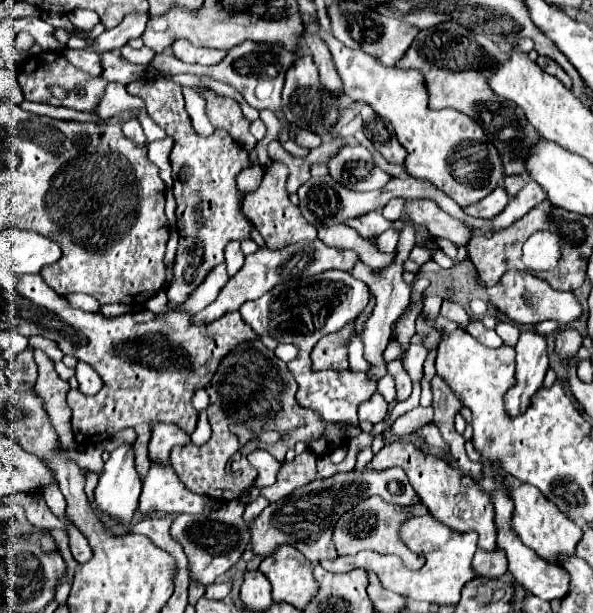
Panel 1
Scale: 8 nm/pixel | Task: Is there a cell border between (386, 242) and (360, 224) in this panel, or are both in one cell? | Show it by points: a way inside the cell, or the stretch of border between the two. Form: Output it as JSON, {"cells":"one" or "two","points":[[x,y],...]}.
{"cells":"two","points":[[375,240],[376,237],[383,234],[386,230],[389,230],[390,228],[393,228],[393,230],[397,230],[397,232],[400,233]]}

